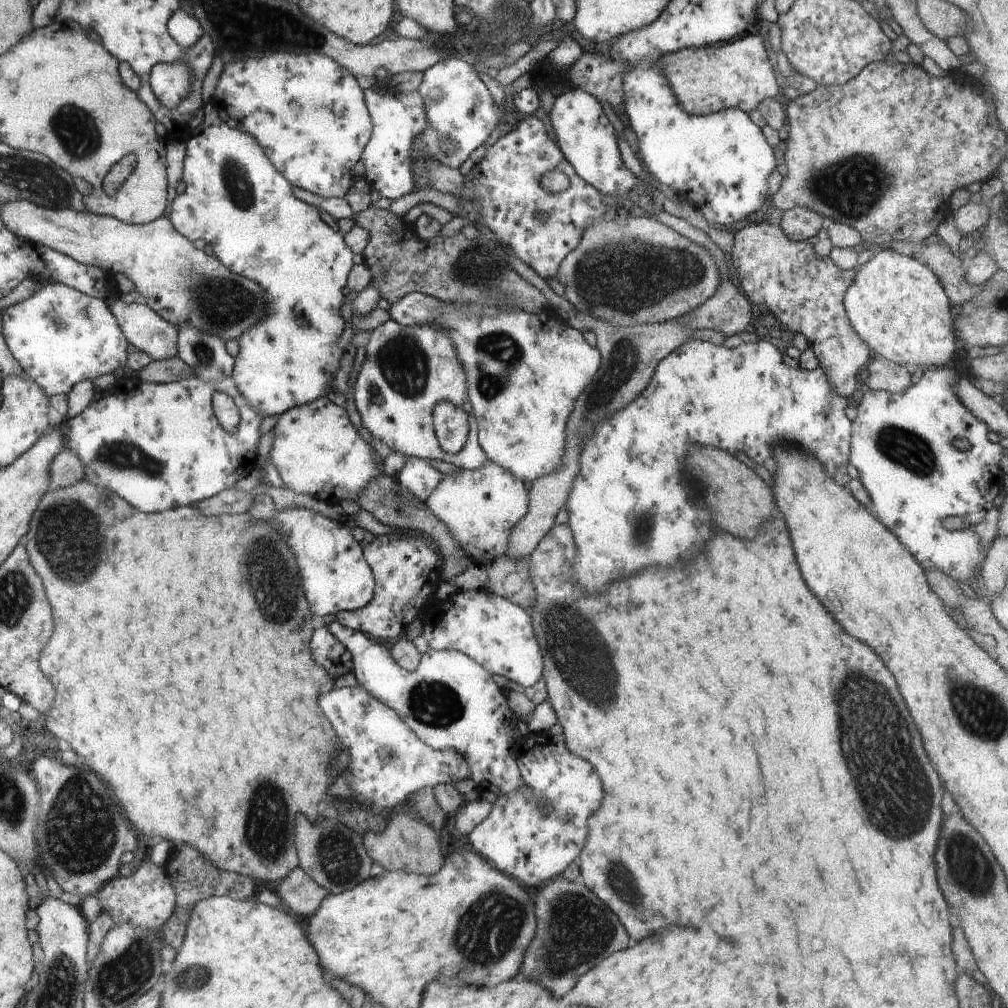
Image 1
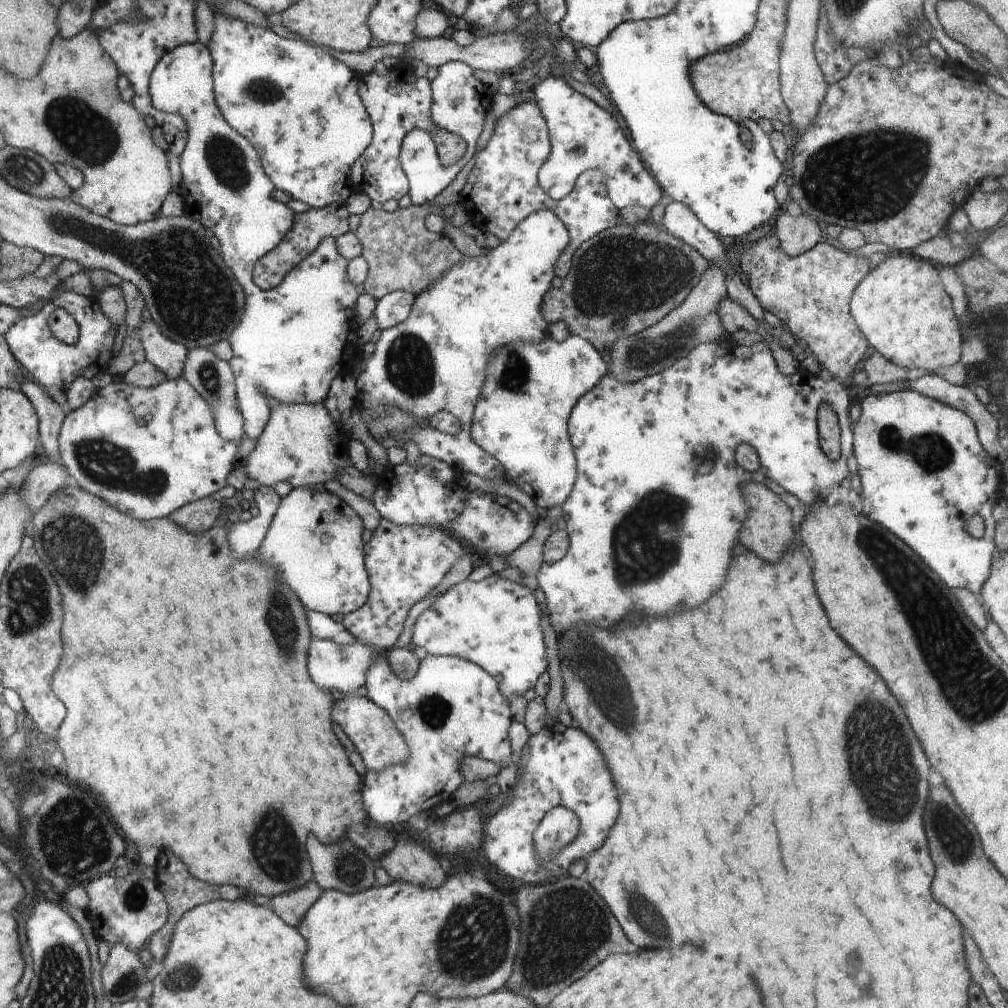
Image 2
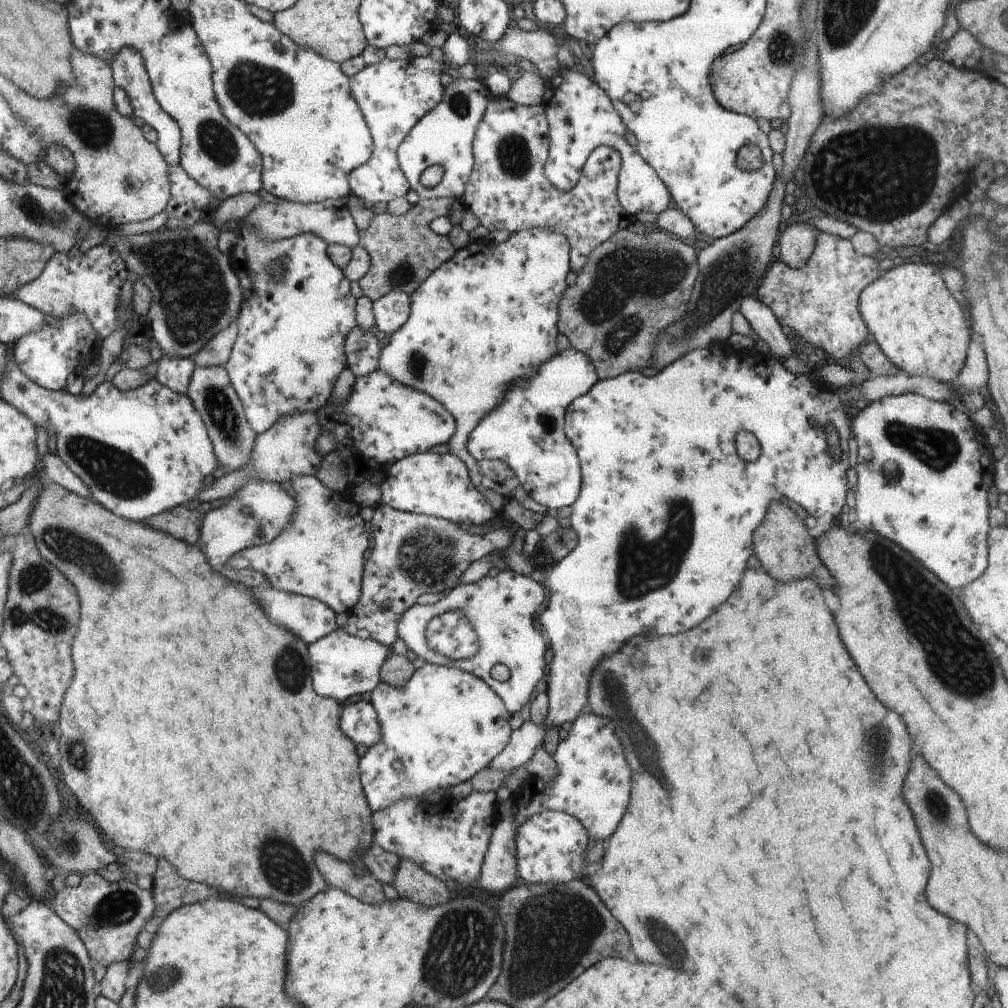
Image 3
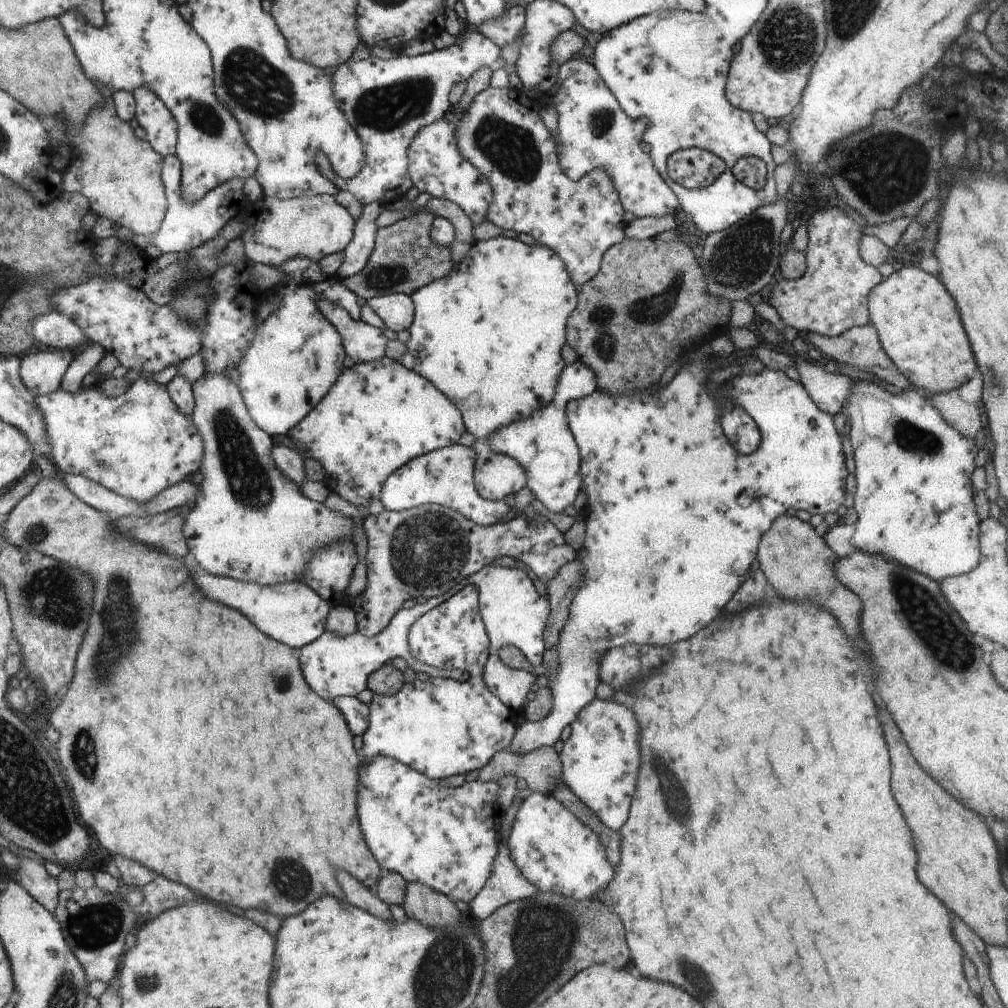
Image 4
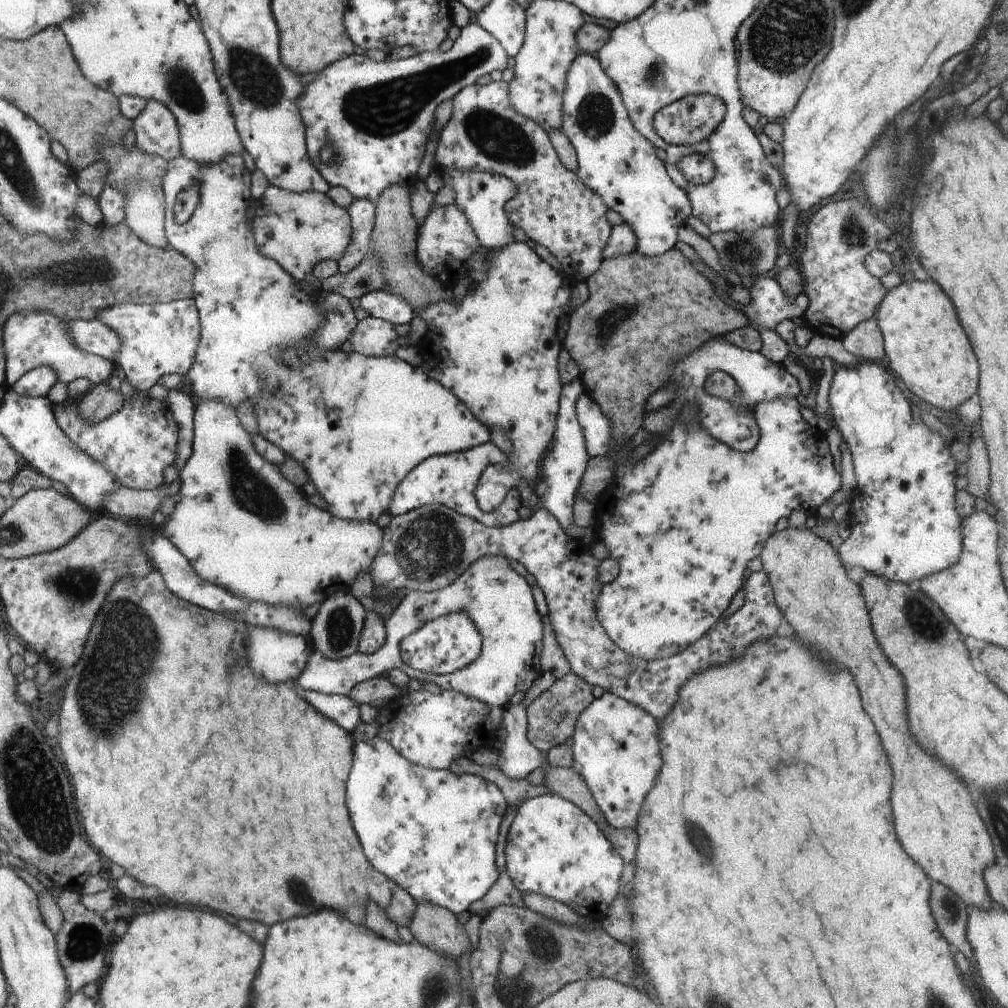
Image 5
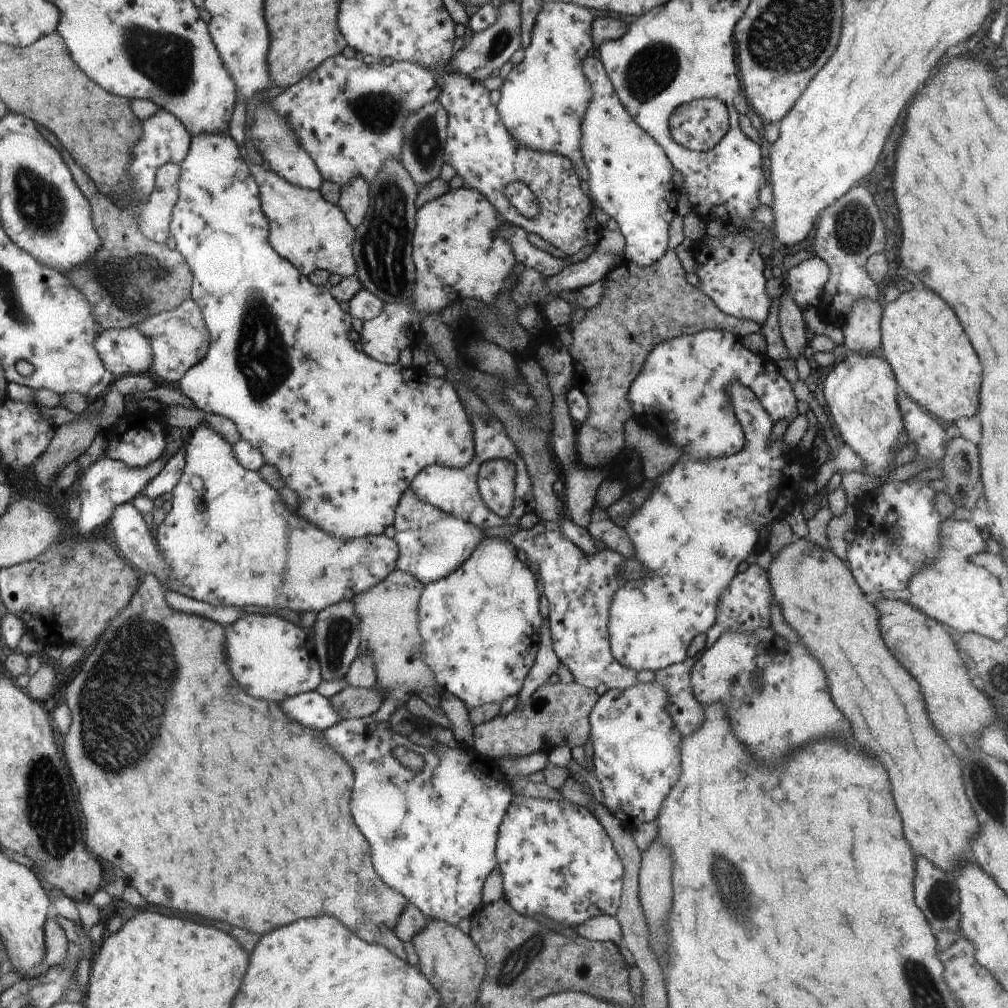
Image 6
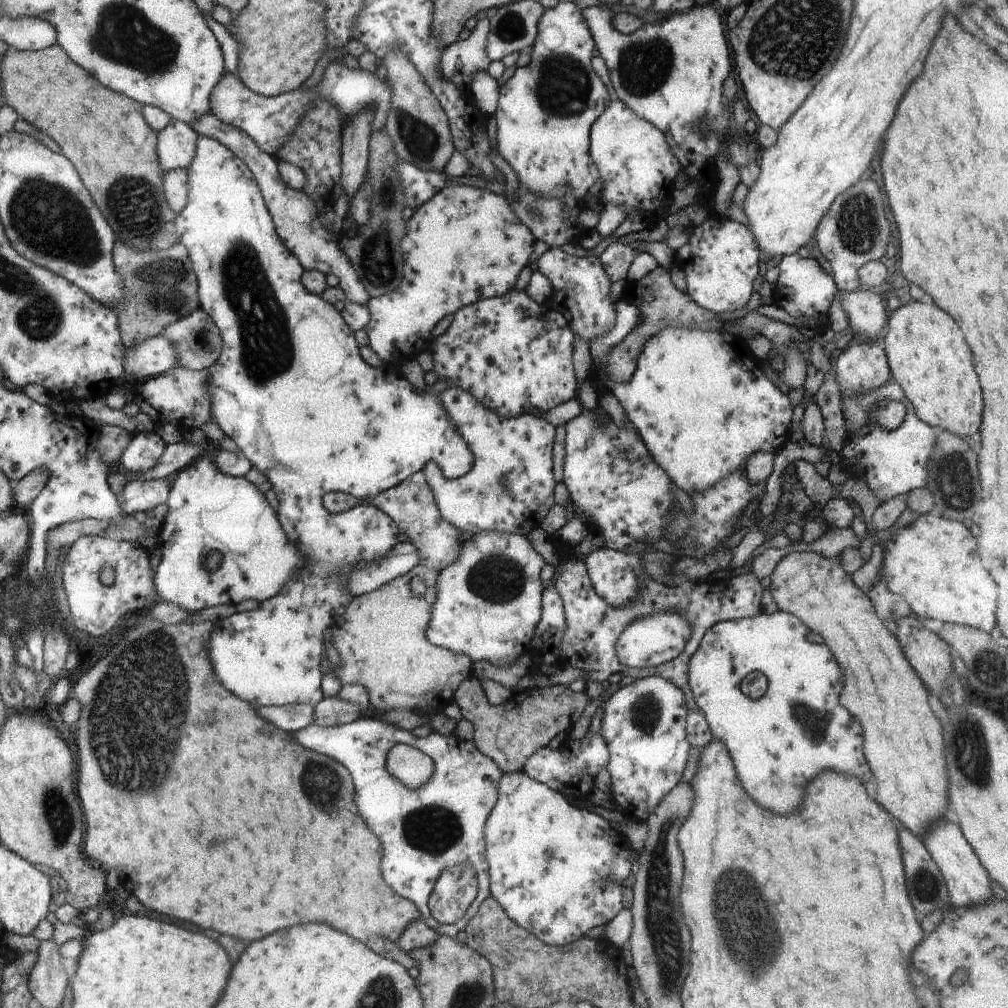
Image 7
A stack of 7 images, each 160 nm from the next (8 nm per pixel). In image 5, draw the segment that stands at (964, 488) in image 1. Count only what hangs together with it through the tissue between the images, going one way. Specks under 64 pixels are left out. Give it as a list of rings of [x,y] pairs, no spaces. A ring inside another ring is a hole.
[[[861,361],[856,366],[837,366],[832,386],[830,386],[829,402],[832,409],[833,422],[840,433],[842,433],[843,440],[846,441],[846,446],[848,446],[851,453],[857,481],[853,499],[849,502],[850,519],[845,528],[844,541],[842,546],[840,546],[839,559],[841,563],[854,566],[854,568],[858,566],[865,573],[876,574],[886,578],[886,580],[913,585],[917,585],[922,578],[938,574],[938,572],[954,566],[960,560],[960,554],[962,554],[962,540],[964,540],[964,536],[962,536],[962,522],[964,522],[964,517],[960,516],[958,510],[956,510],[958,508],[956,506],[956,494],[958,494],[956,489],[958,474],[956,474],[956,470],[958,462],[950,450],[953,441],[947,442],[938,431],[933,431],[917,417],[915,409],[901,393],[901,390],[896,387],[894,378],[879,363]]]

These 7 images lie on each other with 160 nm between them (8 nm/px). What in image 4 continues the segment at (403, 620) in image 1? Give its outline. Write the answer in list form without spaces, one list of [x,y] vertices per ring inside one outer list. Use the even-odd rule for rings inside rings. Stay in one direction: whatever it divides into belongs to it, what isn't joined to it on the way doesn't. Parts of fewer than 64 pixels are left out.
[[[432,503],[405,511],[384,509],[378,516],[368,514],[363,520],[363,528],[368,541],[367,585],[365,591],[348,605],[356,615],[357,632],[365,637],[373,637],[386,630],[390,619],[402,608],[405,600],[410,598],[425,600],[455,589],[459,582],[484,566],[490,565],[496,558],[511,556],[514,560],[522,560],[542,582],[549,583],[565,564],[575,561],[579,556],[579,551],[574,550],[566,542],[564,535],[556,526],[538,512],[532,518],[521,512],[516,518],[505,523],[483,527],[464,518],[462,513],[454,509]]]

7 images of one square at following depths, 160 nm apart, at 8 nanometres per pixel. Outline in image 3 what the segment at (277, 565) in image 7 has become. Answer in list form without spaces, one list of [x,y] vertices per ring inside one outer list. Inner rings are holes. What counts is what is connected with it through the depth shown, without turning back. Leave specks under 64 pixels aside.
[[[223,366],[196,367],[190,377],[187,397],[202,417],[220,468],[227,474],[242,471],[252,460],[257,433],[247,421],[243,404]],[[262,477],[246,481],[235,493],[219,501],[213,511],[204,513],[201,518],[199,544],[204,550],[204,556],[208,558],[208,564],[232,582],[244,582],[248,588],[260,586],[267,579],[264,573],[248,569],[234,572],[226,570],[224,564],[244,549],[271,543],[285,531],[286,525],[295,515],[296,507],[296,501],[286,493],[284,484],[267,481]]]

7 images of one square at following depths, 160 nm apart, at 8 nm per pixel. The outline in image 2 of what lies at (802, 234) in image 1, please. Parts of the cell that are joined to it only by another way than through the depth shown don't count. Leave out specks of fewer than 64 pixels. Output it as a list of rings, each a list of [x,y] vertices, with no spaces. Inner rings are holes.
[[[789,213],[778,218],[775,234],[782,250],[789,257],[806,254],[824,239],[824,231],[816,220],[810,220],[806,215],[792,216]]]

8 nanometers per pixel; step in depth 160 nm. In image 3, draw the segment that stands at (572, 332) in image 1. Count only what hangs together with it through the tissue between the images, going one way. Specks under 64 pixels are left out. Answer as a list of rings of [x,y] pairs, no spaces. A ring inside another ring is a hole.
[[[390,291],[373,301],[373,313],[379,330],[392,334],[402,328],[411,315],[411,297],[408,293]],[[574,348],[558,351],[548,362],[540,365],[531,377],[516,381],[507,388],[501,403],[470,433],[468,452],[478,460],[496,459],[507,464],[518,477],[524,493],[541,506],[547,509],[572,506],[581,489],[581,464],[574,445],[565,433],[565,412],[572,401],[584,396],[598,381],[592,361],[580,351]]]

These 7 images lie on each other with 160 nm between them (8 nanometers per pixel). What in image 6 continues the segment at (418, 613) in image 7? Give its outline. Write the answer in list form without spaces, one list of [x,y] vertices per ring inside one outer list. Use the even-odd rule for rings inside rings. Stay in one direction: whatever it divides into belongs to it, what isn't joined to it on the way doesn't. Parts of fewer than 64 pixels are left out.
[[[395,571],[353,599],[354,614],[360,618],[360,648],[357,656],[372,656],[378,686],[384,689],[408,686],[412,695],[418,695],[426,688],[435,688],[443,694],[445,690],[436,684],[432,670],[428,670],[428,664],[422,662],[418,654],[422,646],[418,632],[418,598],[422,590],[424,585],[416,578]]]

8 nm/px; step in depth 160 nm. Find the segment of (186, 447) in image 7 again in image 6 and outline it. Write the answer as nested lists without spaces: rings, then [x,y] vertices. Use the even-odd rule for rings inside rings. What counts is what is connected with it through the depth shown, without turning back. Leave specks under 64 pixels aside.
[[[102,456],[94,464],[90,464],[86,470],[82,470],[75,483],[76,495],[81,501],[82,512],[80,512],[78,521],[74,524],[74,537],[82,536],[85,540],[91,538],[92,530],[109,520],[114,506],[131,503],[131,500],[138,497],[142,489],[162,472],[164,466],[162,457],[152,464],[144,466],[144,468],[128,468],[122,462]]]

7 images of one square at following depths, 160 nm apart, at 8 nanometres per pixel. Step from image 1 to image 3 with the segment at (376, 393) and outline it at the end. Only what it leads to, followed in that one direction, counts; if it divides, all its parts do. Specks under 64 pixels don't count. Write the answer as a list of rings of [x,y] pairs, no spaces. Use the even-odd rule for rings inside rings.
[[[526,229],[512,234],[509,240],[492,244],[487,240],[483,240],[474,248],[464,248],[458,250],[458,258],[452,258],[446,261],[442,266],[439,266],[411,295],[411,315],[408,317],[406,324],[392,333],[390,343],[381,348],[379,354],[378,369],[383,370],[383,373],[389,374],[395,381],[401,382],[406,386],[424,391],[433,399],[436,399],[450,414],[453,414],[456,421],[456,432],[449,440],[449,453],[457,456],[462,464],[467,466],[471,481],[474,486],[482,493],[486,490],[494,490],[501,494],[506,500],[513,496],[512,492],[520,489],[520,481],[514,471],[504,462],[496,459],[475,459],[467,449],[467,442],[470,433],[478,426],[478,423],[492,410],[495,409],[503,400],[504,393],[507,388],[516,381],[528,379],[531,377],[545,362],[555,355],[557,350],[556,337],[559,335],[557,322],[559,319],[559,302],[563,297],[564,291],[568,288],[566,278],[568,272],[571,271],[569,265],[569,244],[566,237],[558,232],[558,230],[546,229]]]

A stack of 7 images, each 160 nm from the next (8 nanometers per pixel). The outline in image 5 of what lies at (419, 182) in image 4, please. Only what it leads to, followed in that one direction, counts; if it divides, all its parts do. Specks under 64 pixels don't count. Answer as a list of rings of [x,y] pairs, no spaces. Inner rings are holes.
[[[434,163],[434,167],[440,171],[442,178],[442,187],[453,188],[454,204],[464,212],[470,222],[470,228],[474,236],[482,247],[488,249],[500,248],[506,244],[515,242],[512,232],[514,228],[508,222],[506,206],[510,198],[513,198],[516,192],[516,186],[504,176],[494,175],[491,173],[480,173],[476,170],[452,170],[452,168],[439,168]]]

